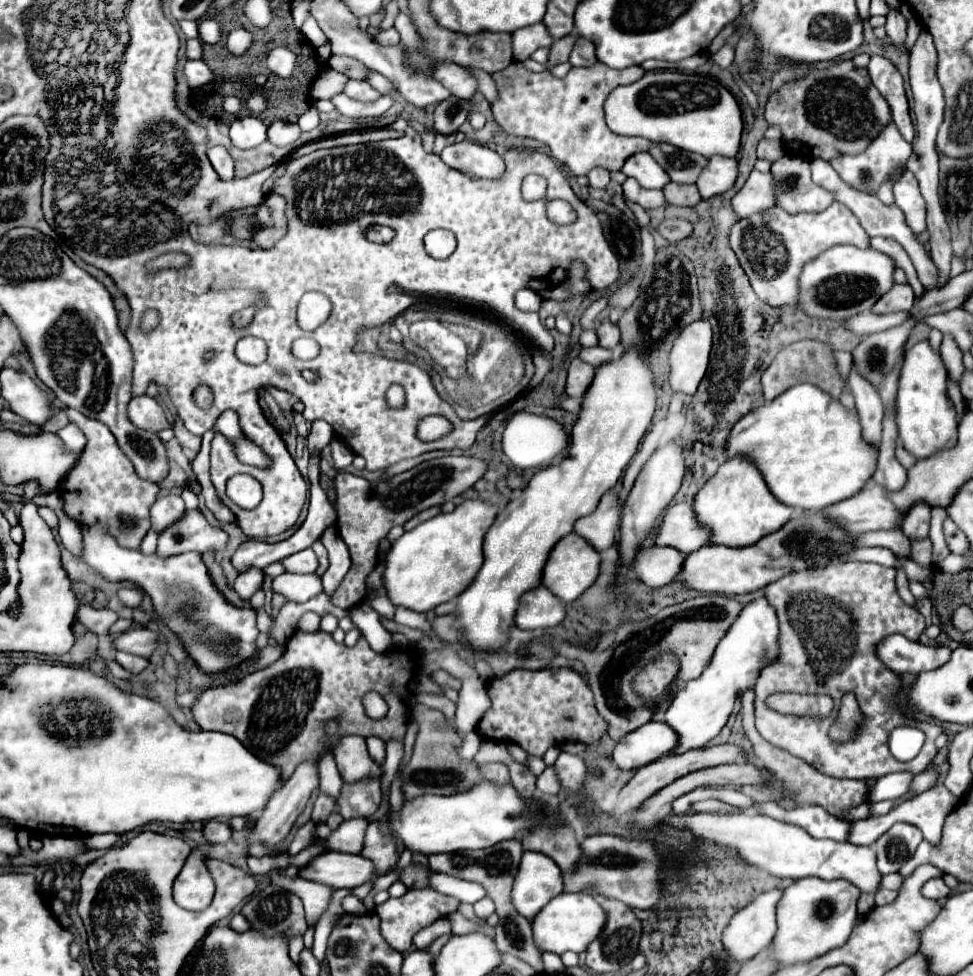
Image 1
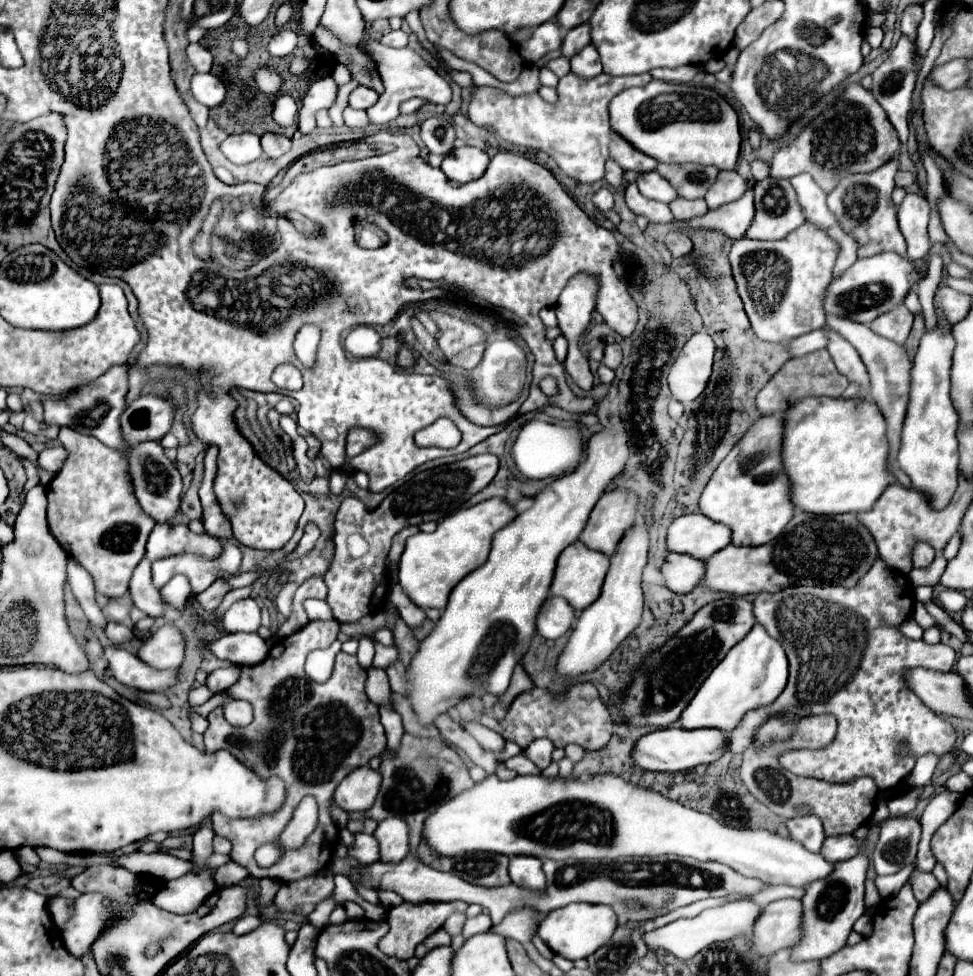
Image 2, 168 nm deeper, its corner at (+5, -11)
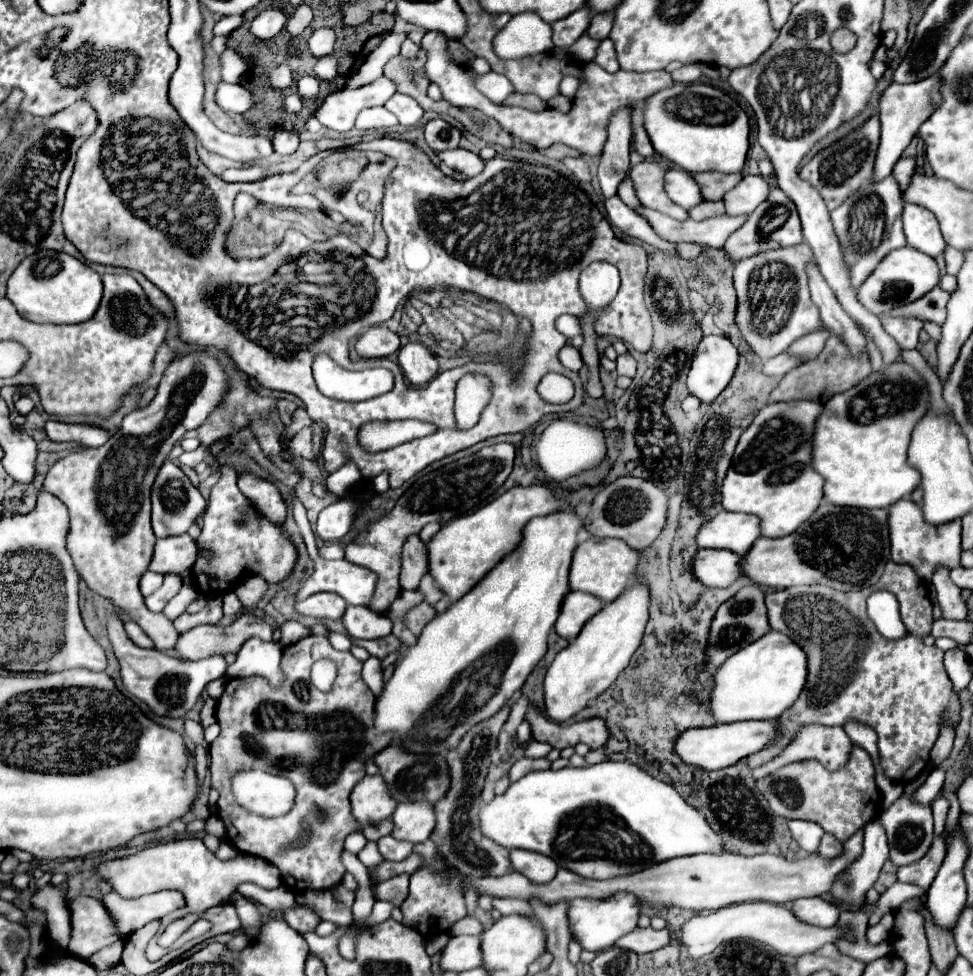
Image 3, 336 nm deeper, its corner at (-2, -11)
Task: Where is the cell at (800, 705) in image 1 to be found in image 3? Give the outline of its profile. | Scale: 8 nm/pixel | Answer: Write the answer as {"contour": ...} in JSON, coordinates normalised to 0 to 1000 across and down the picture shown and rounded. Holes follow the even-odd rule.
{"contour":[[[880,762],[874,768],[869,785],[863,789],[855,791],[841,779],[824,779],[777,799],[777,807],[781,807],[795,834],[810,840],[822,838],[841,842],[863,863],[869,863],[880,850],[888,848],[892,840],[898,840],[906,832],[906,814],[900,805],[900,787],[894,773]]]}

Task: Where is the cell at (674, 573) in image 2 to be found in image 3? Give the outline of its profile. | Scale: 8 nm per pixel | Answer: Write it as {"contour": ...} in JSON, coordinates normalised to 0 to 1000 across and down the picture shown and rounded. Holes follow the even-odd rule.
{"contour":[[[717,564],[711,572],[711,590],[728,602],[746,602],[758,590],[761,570],[748,564]]]}

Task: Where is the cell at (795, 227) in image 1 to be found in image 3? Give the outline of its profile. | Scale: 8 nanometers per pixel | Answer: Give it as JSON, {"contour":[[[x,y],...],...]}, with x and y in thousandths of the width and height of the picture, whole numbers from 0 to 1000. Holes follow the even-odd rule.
{"contour":[[[824,248],[814,254],[795,254],[793,258],[769,262],[754,275],[754,295],[758,301],[756,332],[773,359],[785,369],[806,361],[822,344],[845,336],[843,320],[830,299],[830,270],[839,270],[839,264],[830,250]]]}

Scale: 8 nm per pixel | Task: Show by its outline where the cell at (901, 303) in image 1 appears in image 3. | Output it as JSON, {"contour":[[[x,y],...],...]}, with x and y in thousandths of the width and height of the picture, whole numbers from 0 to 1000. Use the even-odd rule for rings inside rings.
{"contour":[[[906,324],[904,326],[906,336],[929,357],[941,357],[943,352],[943,342],[948,338],[948,330],[941,326],[917,326],[917,324]]]}

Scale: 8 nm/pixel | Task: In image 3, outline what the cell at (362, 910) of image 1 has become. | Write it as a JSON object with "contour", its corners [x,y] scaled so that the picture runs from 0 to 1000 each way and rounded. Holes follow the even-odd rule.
{"contour":[[[245,906],[243,914],[249,916],[251,920],[265,924],[265,926],[271,926],[277,932],[296,932],[296,930],[306,928],[302,916],[292,908],[282,910],[282,912],[271,912],[271,910],[261,908],[261,906]]]}

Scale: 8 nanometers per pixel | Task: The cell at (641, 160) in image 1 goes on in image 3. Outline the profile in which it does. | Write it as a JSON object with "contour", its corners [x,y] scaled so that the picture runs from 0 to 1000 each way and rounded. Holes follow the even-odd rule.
{"contour":[[[691,172],[684,176],[684,184],[682,184],[682,195],[687,197],[689,205],[699,209],[701,213],[709,215],[713,213],[717,207],[721,207],[719,201],[719,193],[713,186],[713,182],[697,172]]]}

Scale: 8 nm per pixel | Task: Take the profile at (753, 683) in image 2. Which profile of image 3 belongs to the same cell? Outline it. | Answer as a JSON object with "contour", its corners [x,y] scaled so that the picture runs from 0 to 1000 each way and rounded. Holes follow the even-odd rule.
{"contour":[[[789,645],[781,656],[756,668],[734,691],[730,730],[738,740],[793,738],[820,715],[828,701],[828,672],[808,650]]]}

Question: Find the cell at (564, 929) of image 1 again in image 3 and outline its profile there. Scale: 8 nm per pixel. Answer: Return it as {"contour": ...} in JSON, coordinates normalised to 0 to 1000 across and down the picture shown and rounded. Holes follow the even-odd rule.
{"contour":[[[635,914],[623,922],[590,922],[584,930],[584,947],[588,947],[588,959],[596,963],[596,969],[606,975],[619,975],[633,967],[635,961],[654,951],[658,924],[645,914]]]}

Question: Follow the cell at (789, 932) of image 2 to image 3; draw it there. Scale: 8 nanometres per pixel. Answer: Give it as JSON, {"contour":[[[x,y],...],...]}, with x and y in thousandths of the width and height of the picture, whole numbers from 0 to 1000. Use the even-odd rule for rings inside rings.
{"contour":[[[820,920],[814,924],[814,936],[820,943],[826,943],[828,947],[855,951],[861,943],[863,930],[845,920]]]}

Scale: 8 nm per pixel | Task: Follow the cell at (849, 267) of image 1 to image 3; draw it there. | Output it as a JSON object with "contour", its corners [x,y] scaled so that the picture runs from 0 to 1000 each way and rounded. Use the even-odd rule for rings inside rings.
{"contour":[[[929,252],[929,254],[917,256],[913,262],[909,262],[909,266],[898,275],[896,283],[892,283],[892,287],[880,299],[880,305],[896,322],[906,324],[919,316],[941,309],[946,303],[956,299],[964,289],[966,289],[966,281],[964,281],[964,273],[962,273],[960,264],[939,256],[935,252]]]}

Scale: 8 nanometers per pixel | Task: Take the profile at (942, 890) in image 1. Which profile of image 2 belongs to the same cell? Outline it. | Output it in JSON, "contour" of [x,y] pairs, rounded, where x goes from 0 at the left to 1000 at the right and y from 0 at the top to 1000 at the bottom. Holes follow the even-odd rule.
{"contour":[[[940,889],[940,891],[936,893],[934,906],[936,906],[938,916],[940,916],[940,920],[942,920],[945,924],[953,922],[955,916],[965,908],[965,904],[963,904],[963,900],[959,898],[959,893],[947,893],[945,889]]]}

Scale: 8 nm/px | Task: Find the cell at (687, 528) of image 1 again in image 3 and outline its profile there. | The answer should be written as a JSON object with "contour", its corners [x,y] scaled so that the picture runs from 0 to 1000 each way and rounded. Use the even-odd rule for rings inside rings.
{"contour":[[[740,525],[728,537],[719,539],[719,545],[715,547],[715,557],[717,561],[740,561],[765,568],[779,549],[781,535],[777,529]]]}

